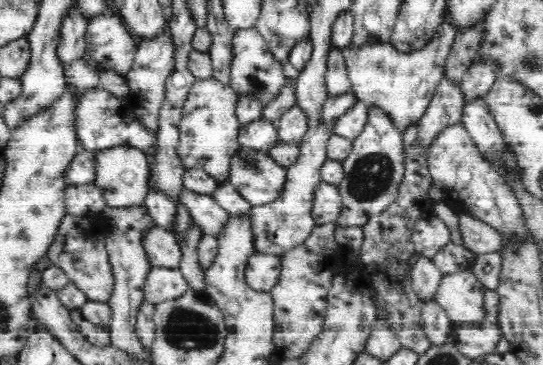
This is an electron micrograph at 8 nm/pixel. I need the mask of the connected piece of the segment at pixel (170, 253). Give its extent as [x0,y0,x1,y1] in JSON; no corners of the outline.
[143,226,182,269]

